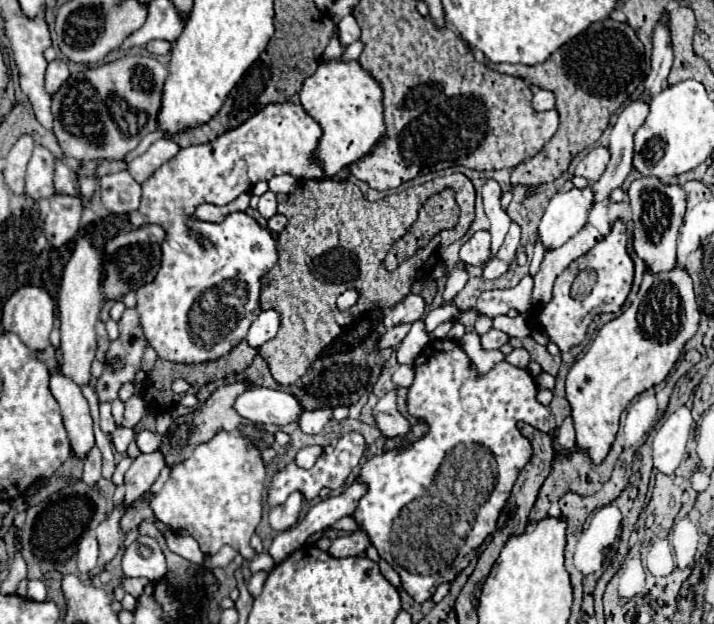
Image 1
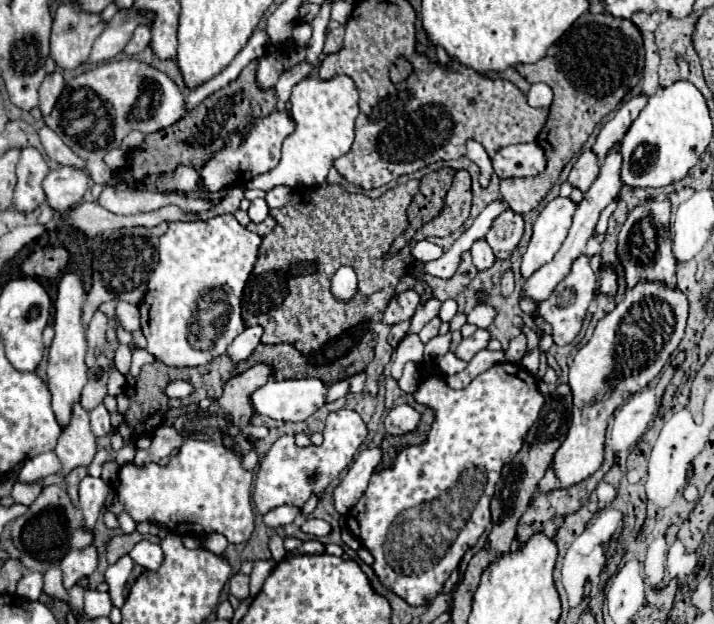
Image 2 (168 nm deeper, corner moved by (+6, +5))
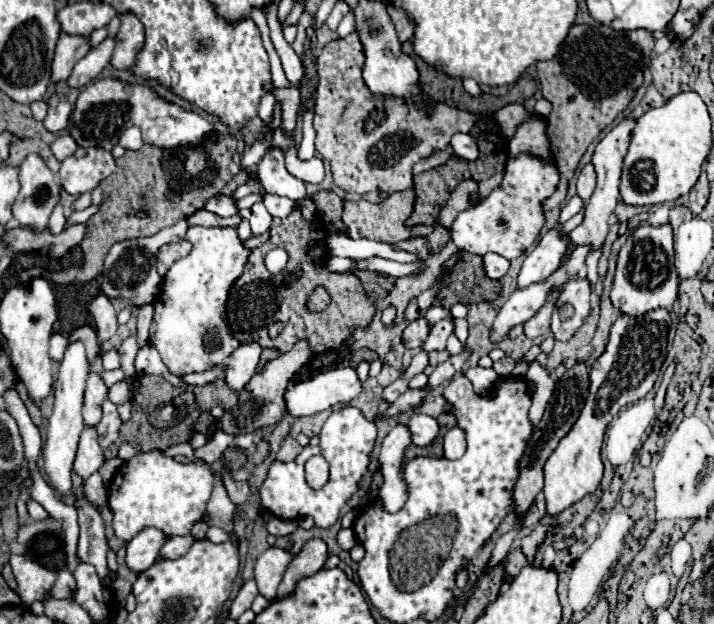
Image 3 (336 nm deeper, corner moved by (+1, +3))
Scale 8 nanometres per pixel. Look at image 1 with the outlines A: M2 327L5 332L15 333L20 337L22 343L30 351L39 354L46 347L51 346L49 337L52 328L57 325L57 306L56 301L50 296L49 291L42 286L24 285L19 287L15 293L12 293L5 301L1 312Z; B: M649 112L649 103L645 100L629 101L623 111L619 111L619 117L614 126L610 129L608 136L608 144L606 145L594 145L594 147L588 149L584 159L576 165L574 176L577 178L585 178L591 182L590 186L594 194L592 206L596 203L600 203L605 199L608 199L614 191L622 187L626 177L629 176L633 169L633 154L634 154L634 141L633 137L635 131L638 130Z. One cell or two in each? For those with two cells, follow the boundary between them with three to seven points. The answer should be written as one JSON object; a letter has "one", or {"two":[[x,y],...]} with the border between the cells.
{"A":"one","B":{"two":[[606,145],[609,153],[606,168],[591,184]]}}

